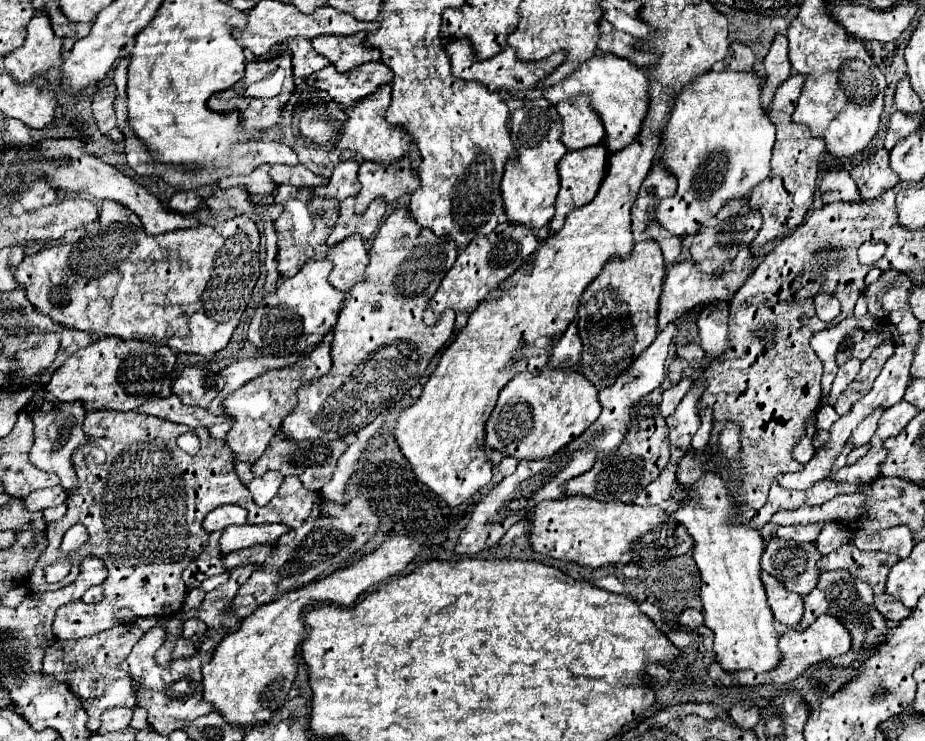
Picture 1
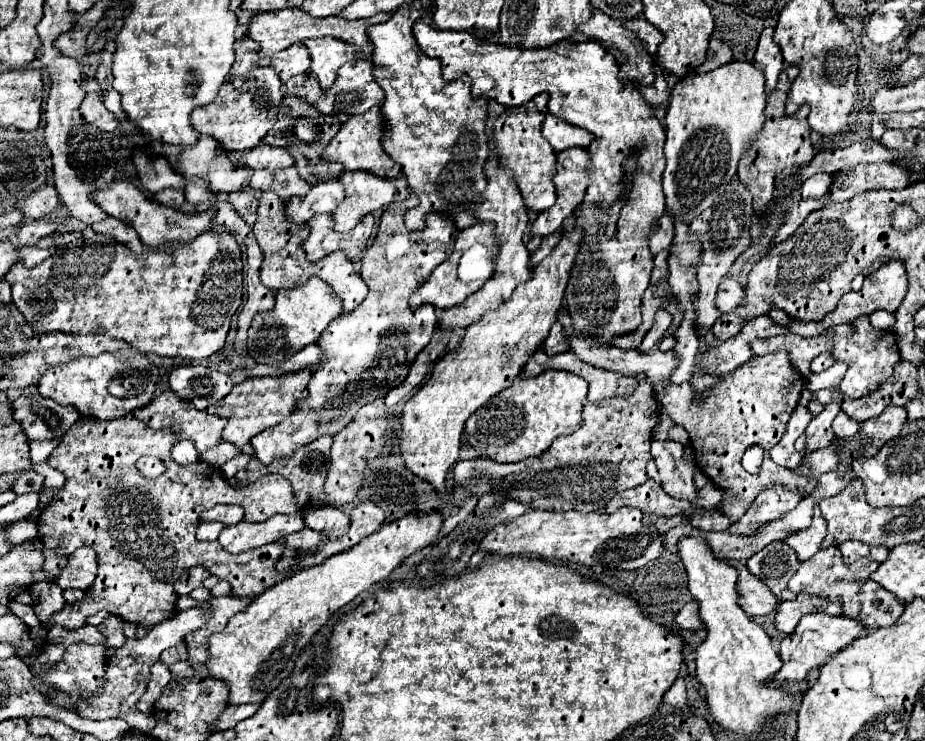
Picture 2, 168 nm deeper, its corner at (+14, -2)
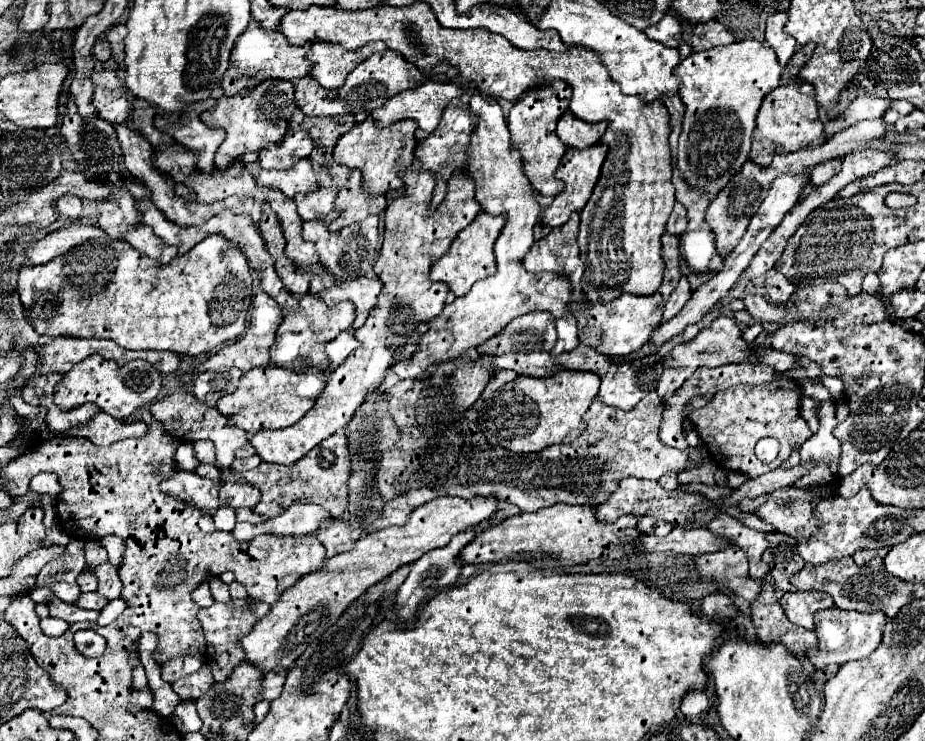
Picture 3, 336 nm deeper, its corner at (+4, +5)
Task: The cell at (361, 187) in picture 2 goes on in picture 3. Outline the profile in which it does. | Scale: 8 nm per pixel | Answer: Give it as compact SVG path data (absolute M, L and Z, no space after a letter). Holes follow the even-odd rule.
M352 171L348 183L338 191L338 197L334 201L334 209L338 211L338 217L328 225L330 231L338 231L354 221L362 221L368 215L378 215L386 209L390 199L400 197L404 191L390 191L380 197L366 197L362 193L362 173Z

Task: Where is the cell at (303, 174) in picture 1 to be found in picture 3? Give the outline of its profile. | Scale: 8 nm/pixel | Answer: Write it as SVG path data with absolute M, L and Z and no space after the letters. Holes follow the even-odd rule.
M300 159L290 169L284 169L284 171L262 169L256 181L264 187L282 191L286 197L294 197L296 193L312 193L318 189L310 159Z

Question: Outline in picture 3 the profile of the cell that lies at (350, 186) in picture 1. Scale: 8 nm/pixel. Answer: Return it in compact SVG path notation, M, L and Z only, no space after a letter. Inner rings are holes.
M330 187L330 189L318 189L314 193L298 193L294 197L294 203L298 207L298 215L302 221L322 219L330 223L334 217L334 199L336 189Z

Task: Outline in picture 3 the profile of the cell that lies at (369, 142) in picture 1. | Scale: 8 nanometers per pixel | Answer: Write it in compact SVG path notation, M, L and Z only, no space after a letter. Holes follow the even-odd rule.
M366 119L362 123L358 123L354 127L354 131L348 131L346 135L342 135L342 139L336 145L334 159L340 165L362 171L362 185L364 185L362 191L368 197L382 195L390 189L402 189L404 183L398 177L398 171L406 169L414 161L414 147L416 147L414 131L416 129L418 129L418 125L410 119L406 119L402 123L392 123L386 129L378 129ZM366 185L370 185L370 187L366 187Z

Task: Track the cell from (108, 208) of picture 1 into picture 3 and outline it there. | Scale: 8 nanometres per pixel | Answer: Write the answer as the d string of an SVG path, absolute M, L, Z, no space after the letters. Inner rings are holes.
M138 225L138 227L130 229L126 233L126 241L134 249L142 251L144 255L148 255L150 259L160 261L160 263L170 263L178 255L178 249L166 245L160 237L156 237L148 225Z

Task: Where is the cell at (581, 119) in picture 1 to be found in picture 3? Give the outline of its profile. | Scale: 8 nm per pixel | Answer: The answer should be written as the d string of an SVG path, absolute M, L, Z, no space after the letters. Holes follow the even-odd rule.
M566 111L562 119L558 121L558 137L566 147L574 149L586 149L590 145L596 145L600 137L606 131L606 121L600 123L586 123L582 119L576 119L572 111Z

